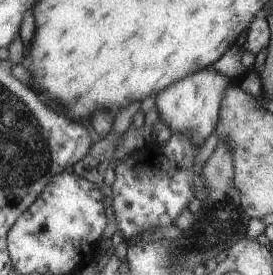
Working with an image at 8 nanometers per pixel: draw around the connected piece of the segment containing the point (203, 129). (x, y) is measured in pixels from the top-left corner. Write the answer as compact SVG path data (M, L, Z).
M208 68L171 84L158 94L156 107L160 120L167 124L172 134L184 133L189 135L197 145L204 144L214 134L214 130L216 131L216 124L220 120L220 104L230 80Z

